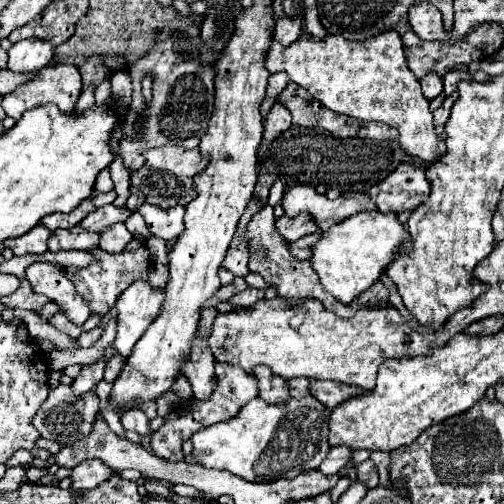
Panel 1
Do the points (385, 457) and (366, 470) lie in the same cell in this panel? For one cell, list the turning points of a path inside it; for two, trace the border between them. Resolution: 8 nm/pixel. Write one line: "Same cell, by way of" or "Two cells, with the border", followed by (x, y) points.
Two cells, with the border (369, 458), (374, 462), (378, 470), (380, 479), (379, 485)

